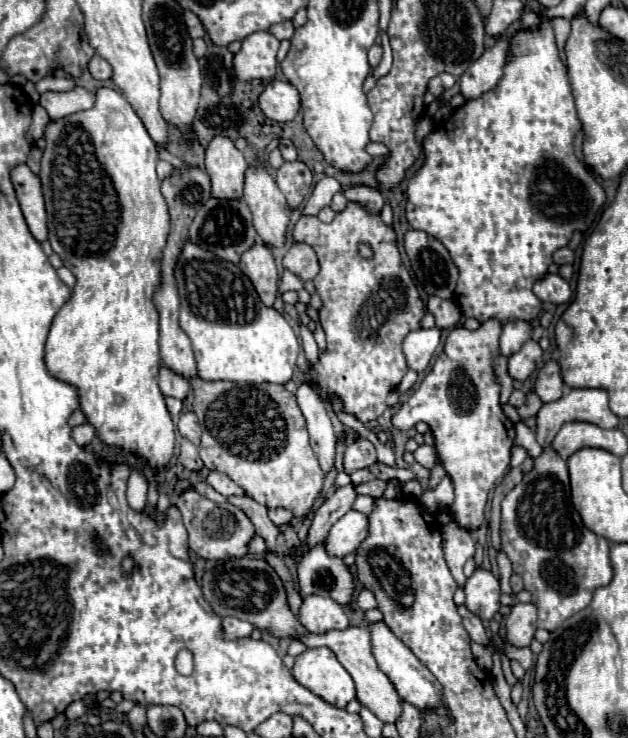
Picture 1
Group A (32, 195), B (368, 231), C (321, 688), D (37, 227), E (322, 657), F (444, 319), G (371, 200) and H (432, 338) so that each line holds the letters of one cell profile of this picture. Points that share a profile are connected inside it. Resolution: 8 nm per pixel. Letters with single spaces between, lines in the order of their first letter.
A D
B
C E
F
G
H

